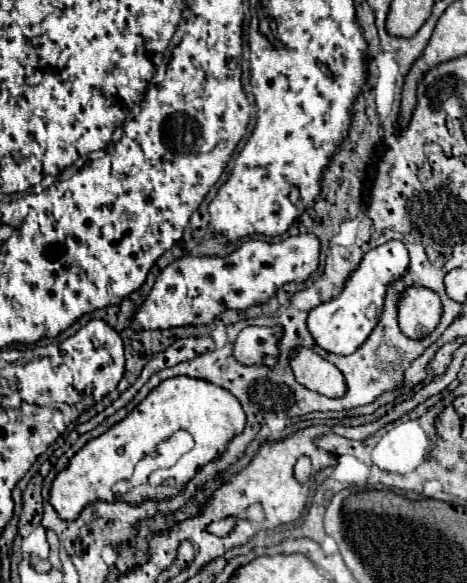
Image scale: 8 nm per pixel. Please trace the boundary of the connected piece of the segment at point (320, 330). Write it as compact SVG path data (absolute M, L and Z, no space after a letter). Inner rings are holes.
M388 241L380 247L376 247L374 251L368 251L364 255L360 267L348 277L344 291L336 299L322 303L310 311L308 329L310 329L316 345L320 345L322 349L326 349L328 353L334 353L334 355L354 353L368 339L368 335L372 333L372 329L378 323L378 319L372 321L366 317L366 309L372 303L376 303L376 307L382 309L388 287L394 281L404 277L404 273L408 271L408 263L410 261L408 261L406 247L400 241Z

